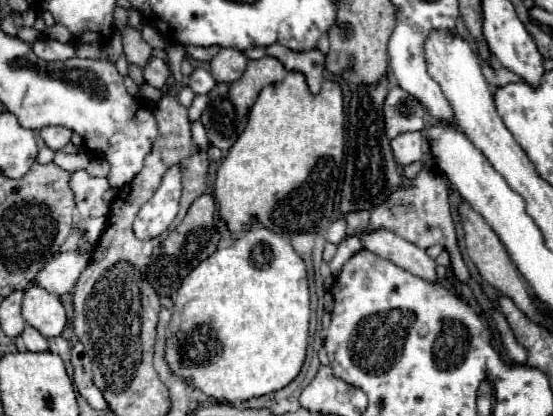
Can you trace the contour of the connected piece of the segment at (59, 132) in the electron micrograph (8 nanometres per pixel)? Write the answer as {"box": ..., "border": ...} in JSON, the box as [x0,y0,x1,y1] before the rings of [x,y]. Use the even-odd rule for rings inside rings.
{"box":[40,127,72,151],"border":[[[44,127],[40,129],[40,137],[46,143],[46,147],[50,147],[52,151],[58,151],[70,141],[72,131],[66,127]]]}

